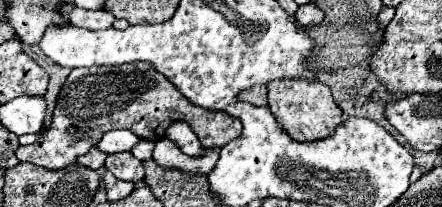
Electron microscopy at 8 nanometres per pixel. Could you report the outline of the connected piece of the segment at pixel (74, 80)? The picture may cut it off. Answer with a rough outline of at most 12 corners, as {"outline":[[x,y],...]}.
{"outline":[[148,63],[72,69],[18,161],[68,167],[106,131],[210,149],[240,119],[192,105]]}

